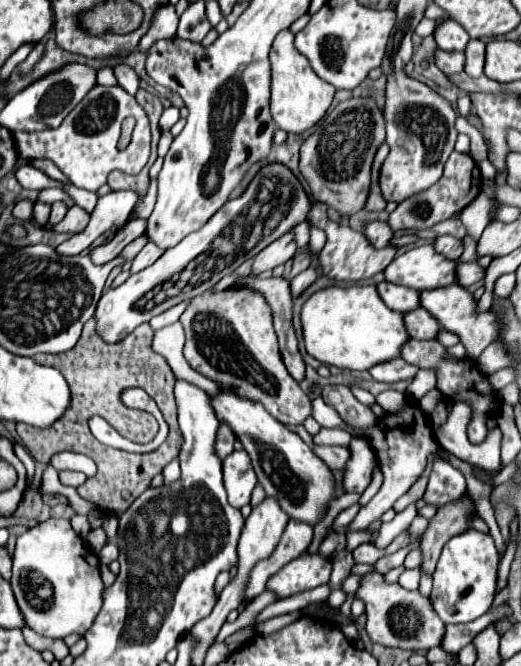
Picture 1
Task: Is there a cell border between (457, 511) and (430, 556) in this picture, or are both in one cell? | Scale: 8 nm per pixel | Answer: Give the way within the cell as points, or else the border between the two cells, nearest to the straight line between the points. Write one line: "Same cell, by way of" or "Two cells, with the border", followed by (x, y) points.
Same cell, by way of (431, 535)

